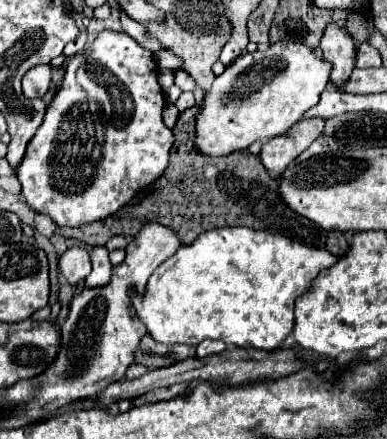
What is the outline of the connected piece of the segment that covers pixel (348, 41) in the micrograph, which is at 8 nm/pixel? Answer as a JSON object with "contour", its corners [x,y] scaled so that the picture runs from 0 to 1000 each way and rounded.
{"contour":[[[850,52],[840,62],[835,89],[824,98],[824,121],[835,134],[845,134],[860,148],[855,162],[855,189],[876,194],[897,185],[897,171],[907,171],[912,153],[917,153],[917,93],[912,84],[881,66],[866,52]]]}

